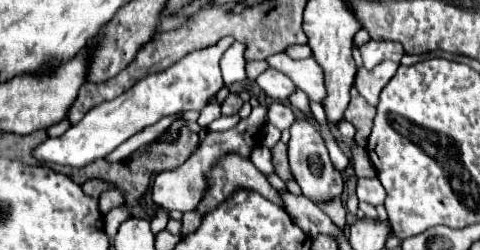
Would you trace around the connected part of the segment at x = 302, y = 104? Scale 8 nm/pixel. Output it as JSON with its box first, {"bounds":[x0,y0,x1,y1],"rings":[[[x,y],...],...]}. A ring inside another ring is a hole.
{"bounds":[290,90,314,120],"rings":[[[302,90],[294,92],[294,98],[290,98],[290,104],[292,104],[294,108],[298,108],[308,120],[314,120],[314,114],[312,114],[312,110],[310,110],[310,100],[308,100],[308,96],[306,96]]]}

